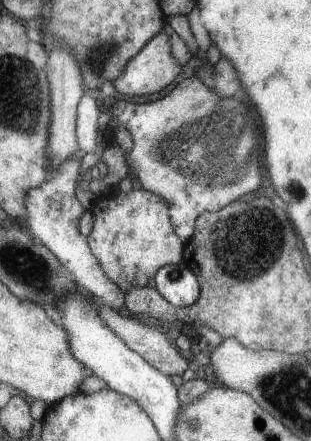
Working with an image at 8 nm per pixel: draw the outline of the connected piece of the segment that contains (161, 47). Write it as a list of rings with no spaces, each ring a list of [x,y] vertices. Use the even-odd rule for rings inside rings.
[[[162,31],[128,61],[123,73],[114,81],[115,91],[117,96],[126,99],[132,96],[150,95],[168,87],[180,73],[182,73],[182,66],[172,57],[170,37]]]

